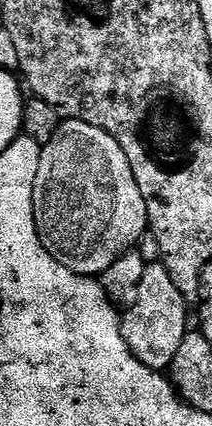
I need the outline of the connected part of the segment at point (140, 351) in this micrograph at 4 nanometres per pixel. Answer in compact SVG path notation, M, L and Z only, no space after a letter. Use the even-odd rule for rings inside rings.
M145 265L142 284L138 284L138 300L123 311L120 327L130 352L142 364L146 364L146 368L164 372L171 367L182 340L190 333L188 306L182 292L174 288L174 280L170 280L170 272L164 265Z

